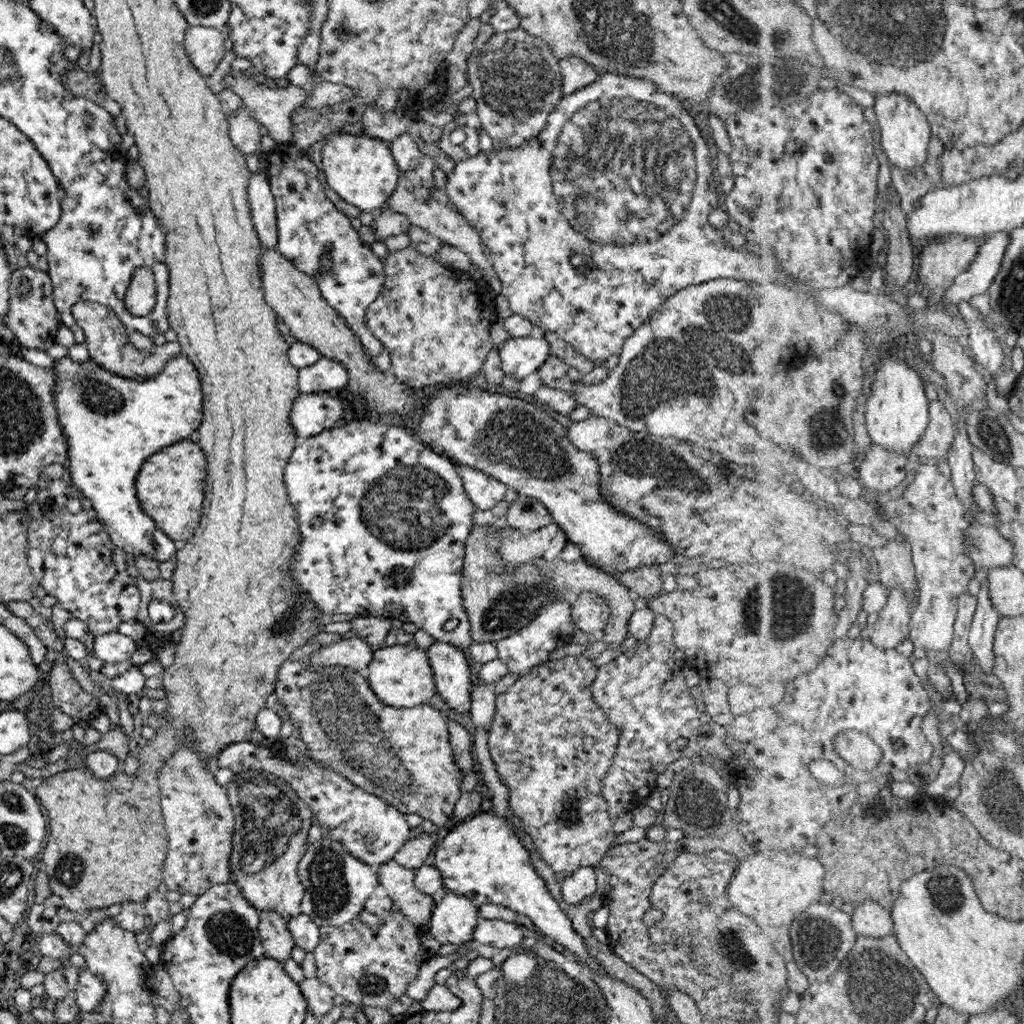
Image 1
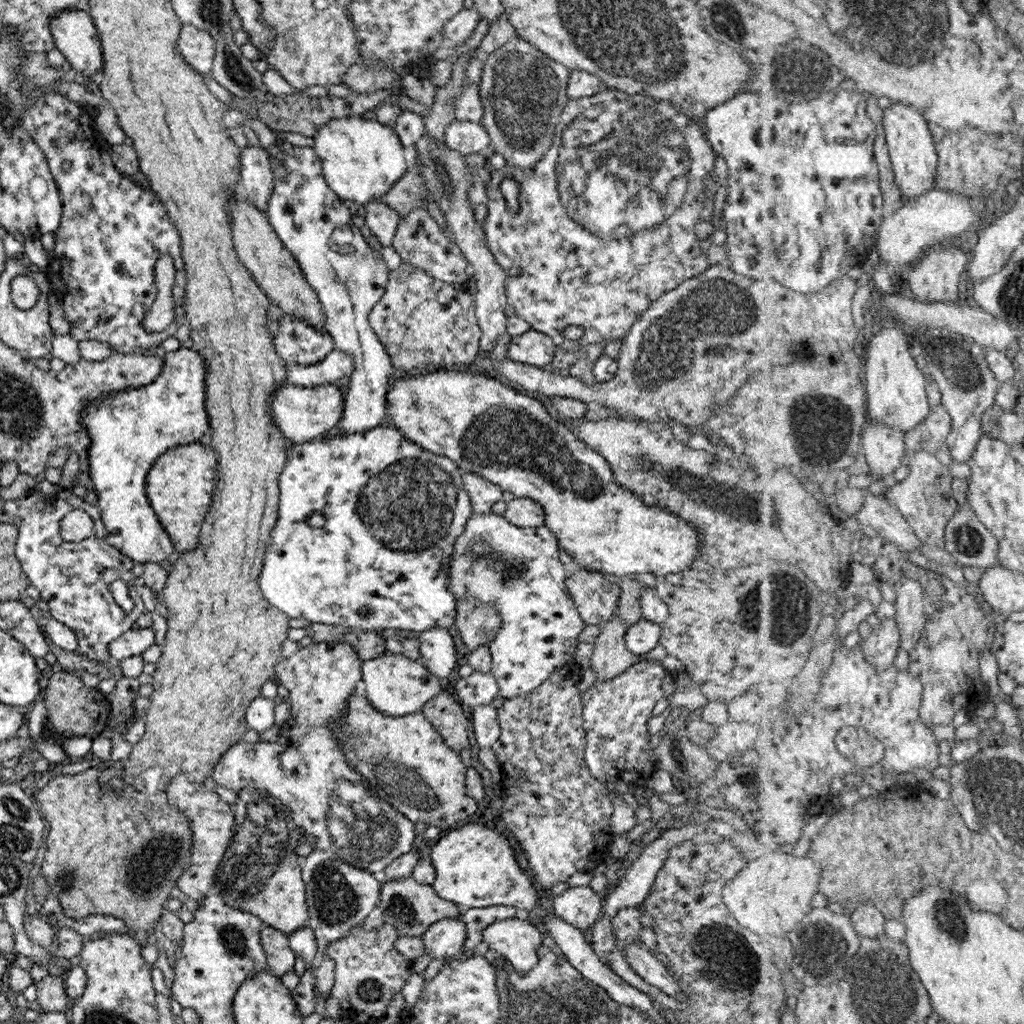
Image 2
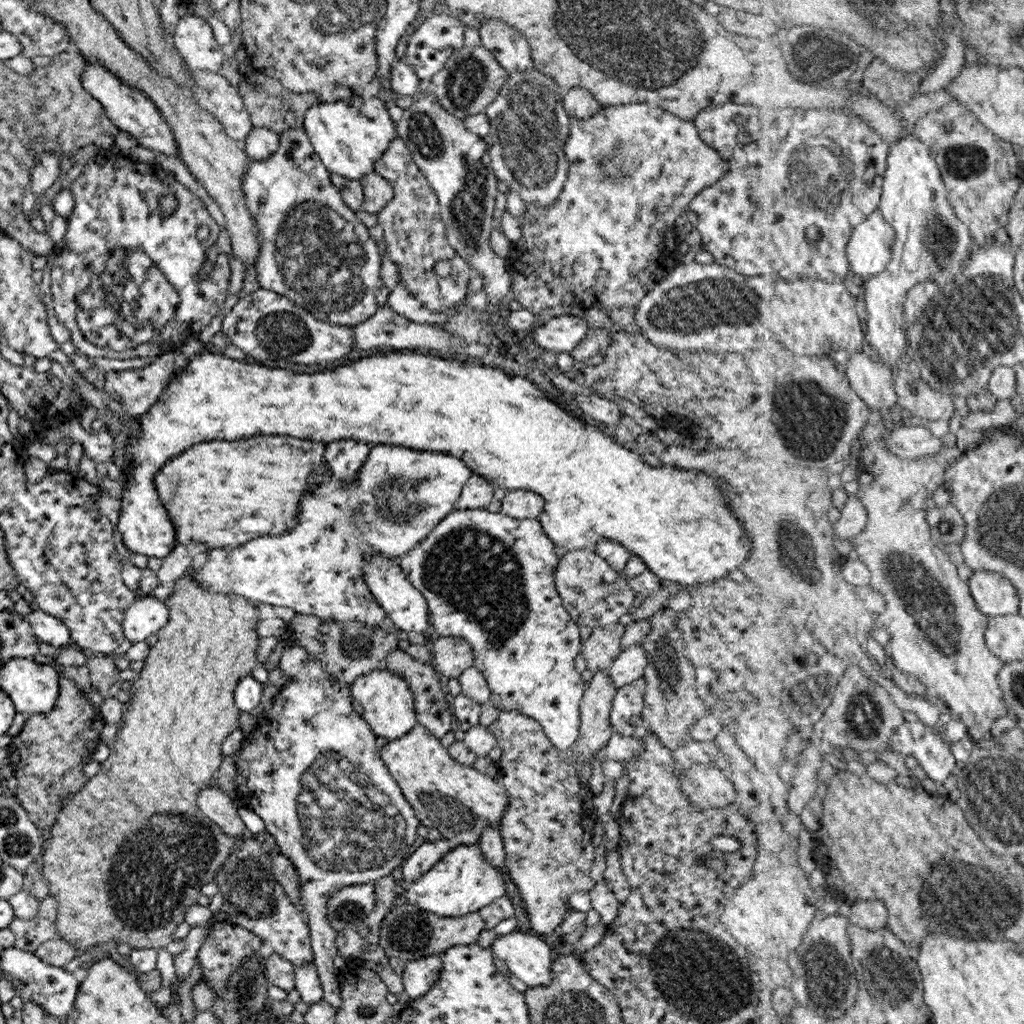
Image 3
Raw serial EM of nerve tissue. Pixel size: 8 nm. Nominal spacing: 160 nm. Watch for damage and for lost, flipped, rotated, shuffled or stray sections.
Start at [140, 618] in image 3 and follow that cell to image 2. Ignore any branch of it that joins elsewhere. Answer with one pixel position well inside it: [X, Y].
[132, 643]

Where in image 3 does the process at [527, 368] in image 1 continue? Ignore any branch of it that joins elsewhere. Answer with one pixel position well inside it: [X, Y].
[559, 335]

